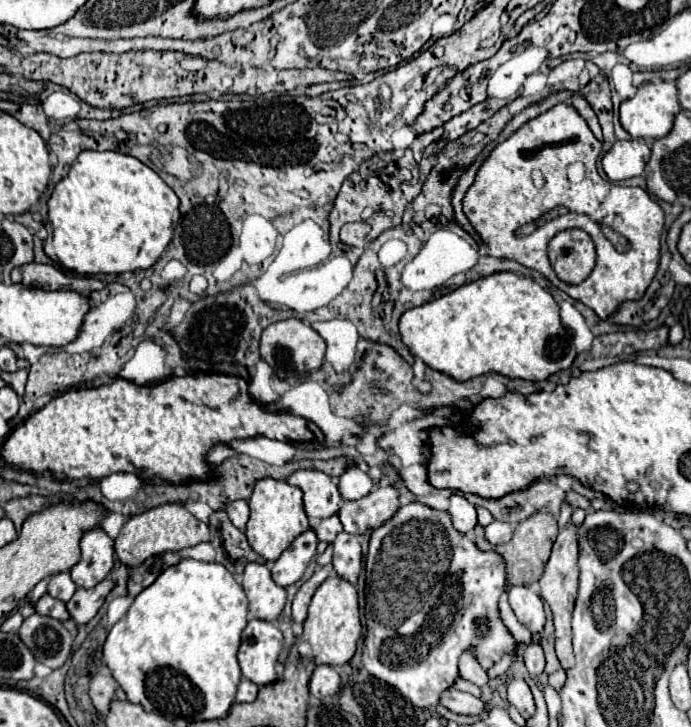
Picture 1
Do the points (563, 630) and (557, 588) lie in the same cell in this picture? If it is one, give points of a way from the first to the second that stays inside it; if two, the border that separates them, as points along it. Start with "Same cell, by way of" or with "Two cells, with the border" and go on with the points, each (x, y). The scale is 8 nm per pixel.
Same cell, by way of (559, 610)

